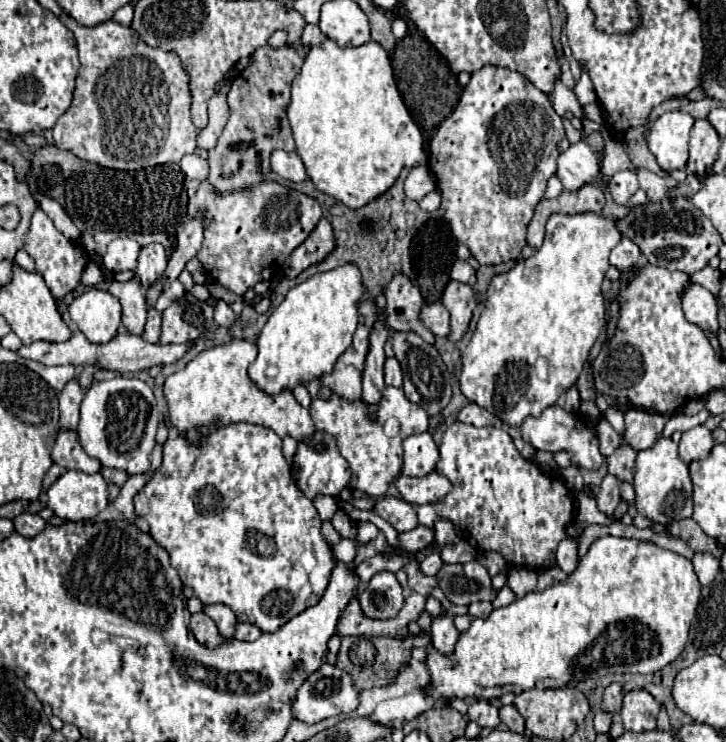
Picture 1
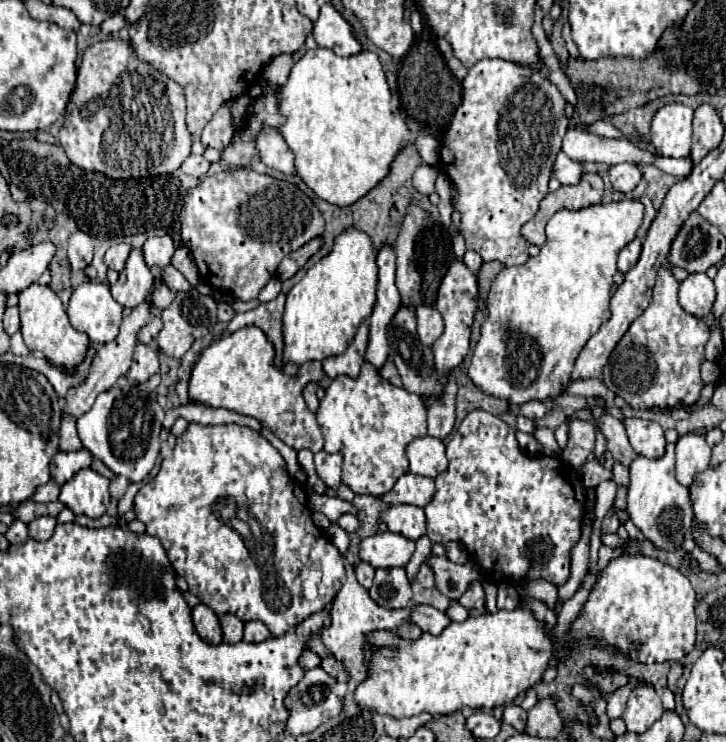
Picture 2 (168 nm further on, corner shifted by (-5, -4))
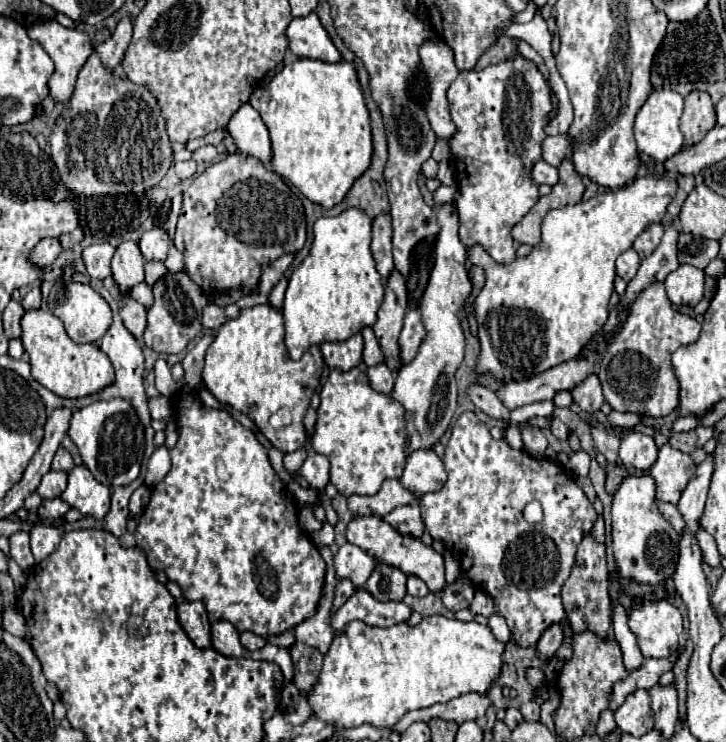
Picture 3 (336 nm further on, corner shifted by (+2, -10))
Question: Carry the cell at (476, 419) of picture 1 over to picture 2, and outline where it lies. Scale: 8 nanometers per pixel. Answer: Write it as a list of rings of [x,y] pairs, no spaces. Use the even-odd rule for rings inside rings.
[[[530,401],[530,403],[524,403],[522,407],[516,407],[512,413],[516,417],[524,415],[524,417],[530,417],[530,419],[540,419],[540,417],[544,417],[548,413],[548,407],[544,403],[540,403],[540,401]]]

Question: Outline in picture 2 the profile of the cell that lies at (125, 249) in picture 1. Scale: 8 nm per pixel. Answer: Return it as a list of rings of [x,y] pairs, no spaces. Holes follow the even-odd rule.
[[[126,243],[114,245],[114,247],[110,247],[110,249],[106,251],[104,261],[106,261],[106,265],[108,265],[110,269],[122,271],[122,269],[126,267],[126,259],[128,259],[130,251],[132,251],[132,247],[130,247],[130,245],[126,245]]]

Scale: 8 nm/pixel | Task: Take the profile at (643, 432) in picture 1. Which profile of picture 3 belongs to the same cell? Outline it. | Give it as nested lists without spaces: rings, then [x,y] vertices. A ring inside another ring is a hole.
[[[633,431],[621,439],[619,459],[627,469],[641,469],[647,471],[651,463],[657,459],[657,445],[651,435]]]

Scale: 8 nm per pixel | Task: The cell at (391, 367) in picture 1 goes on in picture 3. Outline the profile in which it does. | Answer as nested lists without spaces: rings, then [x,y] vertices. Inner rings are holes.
[[[385,363],[375,365],[375,367],[369,367],[367,375],[369,375],[369,383],[371,383],[371,387],[373,387],[377,393],[389,395],[389,393],[393,391],[395,375],[393,375],[393,371],[391,371]]]

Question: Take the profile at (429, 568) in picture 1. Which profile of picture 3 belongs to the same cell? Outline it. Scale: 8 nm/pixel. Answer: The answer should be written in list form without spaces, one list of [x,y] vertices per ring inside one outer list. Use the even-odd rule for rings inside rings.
[[[409,575],[409,579],[407,579],[407,593],[415,595],[415,597],[425,597],[425,595],[429,595],[429,589],[419,577]]]

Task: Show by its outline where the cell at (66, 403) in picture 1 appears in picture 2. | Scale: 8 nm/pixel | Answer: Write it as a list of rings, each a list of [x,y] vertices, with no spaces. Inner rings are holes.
[[[68,413],[62,417],[62,429],[60,429],[60,449],[62,451],[76,451],[82,449],[82,441],[76,433],[76,419]]]

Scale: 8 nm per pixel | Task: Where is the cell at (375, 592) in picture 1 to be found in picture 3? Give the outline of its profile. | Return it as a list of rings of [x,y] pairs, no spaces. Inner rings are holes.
[[[379,563],[375,565],[371,577],[367,579],[365,589],[371,591],[371,595],[375,595],[375,599],[379,601],[387,601],[387,599],[401,601],[407,593],[405,581],[407,581],[407,575],[403,571],[387,563]]]

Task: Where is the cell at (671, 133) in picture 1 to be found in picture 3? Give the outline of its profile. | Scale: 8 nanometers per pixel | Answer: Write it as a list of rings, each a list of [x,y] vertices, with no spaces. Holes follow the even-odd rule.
[[[653,89],[647,101],[641,105],[635,117],[635,141],[641,153],[649,155],[655,161],[665,161],[681,151],[683,135],[679,131],[679,117],[683,113],[683,97],[673,89]]]

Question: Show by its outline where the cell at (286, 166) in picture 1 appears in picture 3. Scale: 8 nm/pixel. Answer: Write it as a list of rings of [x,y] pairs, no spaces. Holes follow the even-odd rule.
[[[249,103],[239,107],[239,111],[229,119],[227,131],[233,137],[239,153],[257,157],[261,163],[269,165],[271,161],[269,131],[261,115]]]

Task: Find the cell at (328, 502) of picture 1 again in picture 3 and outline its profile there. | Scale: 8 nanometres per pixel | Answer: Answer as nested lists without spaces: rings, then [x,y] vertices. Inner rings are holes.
[[[297,449],[293,453],[285,453],[283,455],[283,465],[285,465],[285,469],[301,469],[305,457],[307,457],[305,449]]]

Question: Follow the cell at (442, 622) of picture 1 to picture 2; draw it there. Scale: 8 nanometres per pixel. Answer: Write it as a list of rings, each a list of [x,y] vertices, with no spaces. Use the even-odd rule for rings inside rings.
[[[416,605],[414,613],[412,613],[412,621],[422,631],[426,631],[430,635],[440,635],[452,623],[452,619],[446,613],[438,611],[438,609],[430,607],[430,605]]]

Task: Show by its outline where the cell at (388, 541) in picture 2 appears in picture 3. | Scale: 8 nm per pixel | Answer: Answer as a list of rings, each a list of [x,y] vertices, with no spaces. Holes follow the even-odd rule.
[[[345,543],[339,547],[339,551],[333,557],[335,563],[335,575],[337,579],[349,579],[355,587],[363,587],[367,577],[377,565],[375,557],[369,557],[363,549]]]

